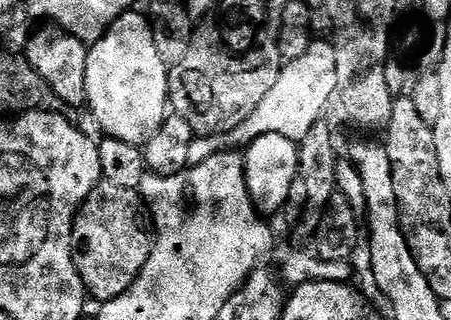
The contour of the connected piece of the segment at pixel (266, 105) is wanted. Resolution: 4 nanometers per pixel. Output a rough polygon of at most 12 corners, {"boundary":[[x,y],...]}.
{"boundary":[[314,39],[229,133],[194,137],[188,164],[264,134],[303,140],[335,96],[335,50]]}

